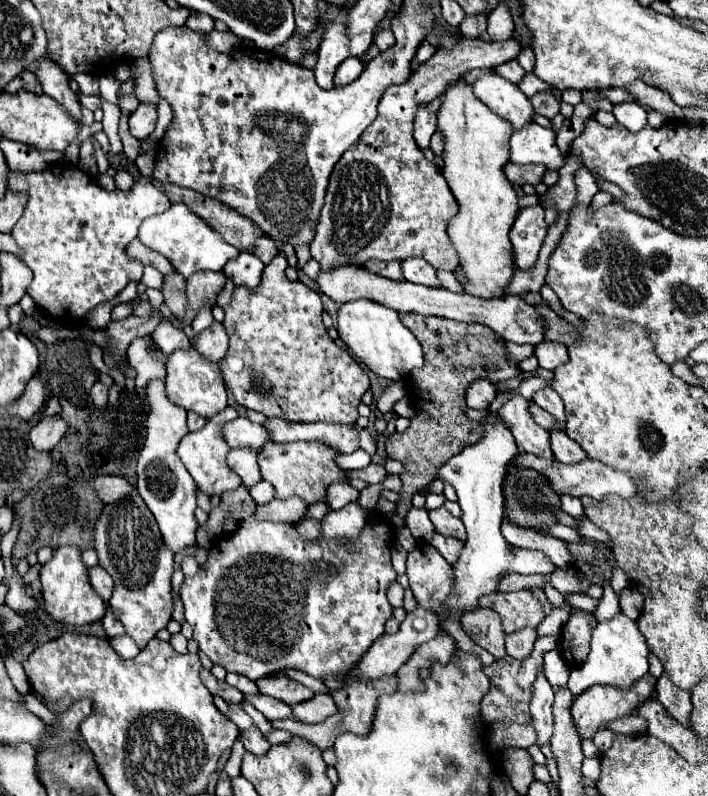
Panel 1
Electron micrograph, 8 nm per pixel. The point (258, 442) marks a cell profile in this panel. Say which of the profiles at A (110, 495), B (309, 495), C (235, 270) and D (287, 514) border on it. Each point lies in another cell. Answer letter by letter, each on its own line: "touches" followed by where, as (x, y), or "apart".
A: apart
B: touches (265, 447)
C: apart
D: apart

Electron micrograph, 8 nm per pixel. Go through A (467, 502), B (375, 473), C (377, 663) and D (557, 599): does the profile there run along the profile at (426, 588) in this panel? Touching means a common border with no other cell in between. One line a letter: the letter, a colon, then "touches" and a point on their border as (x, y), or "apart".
A: touches (449, 591)
B: apart
C: touches (429, 608)
D: apart

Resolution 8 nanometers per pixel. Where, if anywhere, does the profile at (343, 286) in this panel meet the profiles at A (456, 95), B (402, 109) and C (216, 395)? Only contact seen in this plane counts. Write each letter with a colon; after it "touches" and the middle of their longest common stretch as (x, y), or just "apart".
A: touches (483, 297)
B: touches (343, 265)
C: apart

